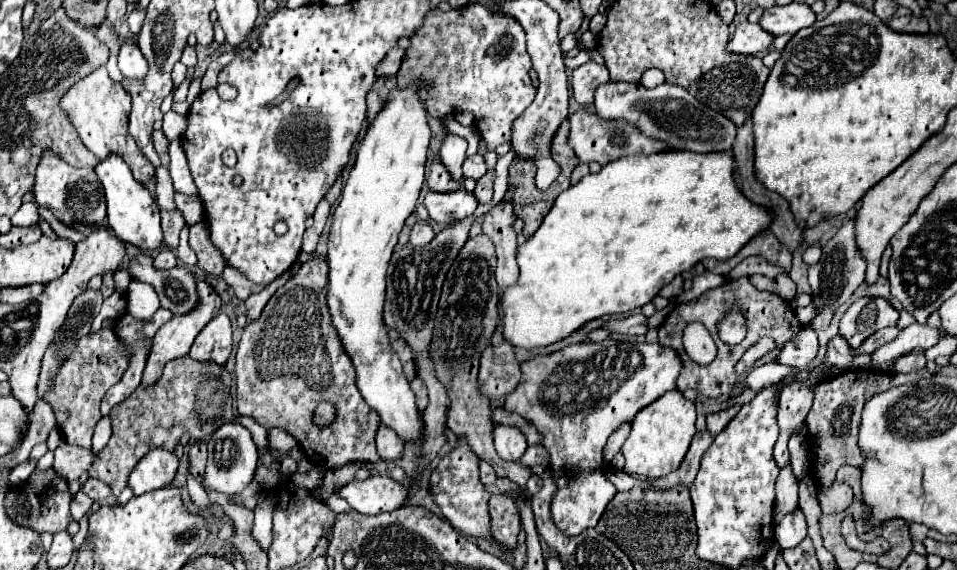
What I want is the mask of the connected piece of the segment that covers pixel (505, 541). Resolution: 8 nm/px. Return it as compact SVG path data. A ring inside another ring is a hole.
M493 493L489 499L491 513L491 533L493 539L507 549L517 545L517 535L521 531L521 517L515 499L507 493Z

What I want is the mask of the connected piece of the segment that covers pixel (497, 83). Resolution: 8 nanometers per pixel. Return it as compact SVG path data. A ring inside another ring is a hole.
M477 3L465 5L461 9L451 9L451 11L431 9L425 15L423 27L415 31L415 35L411 35L409 41L411 45L397 73L397 85L405 87L407 83L411 83L411 79L429 81L431 91L423 93L423 99L427 101L427 111L431 117L441 119L449 113L469 111L475 115L475 127L479 129L489 151L493 151L501 143L509 143L513 121L529 107L529 103L535 99L537 93L529 77L531 57L525 47L525 31L521 23L509 15L493 13L487 7Z

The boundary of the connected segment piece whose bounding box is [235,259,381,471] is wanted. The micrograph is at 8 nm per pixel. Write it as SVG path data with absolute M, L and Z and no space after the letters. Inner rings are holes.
M313 259L303 263L299 271L269 299L261 317L245 327L245 333L237 349L237 367L235 367L239 415L253 417L265 429L283 427L299 441L307 459L309 457L321 459L323 465L321 469L325 471L339 469L351 461L377 463L379 455L375 451L375 433L381 425L379 415L359 395L355 383L355 367L347 357L347 351L343 351L341 339L331 323L331 313L327 307L327 275L329 275L327 261ZM323 401L329 401L337 411L335 423L327 427L319 427L313 421L315 407Z

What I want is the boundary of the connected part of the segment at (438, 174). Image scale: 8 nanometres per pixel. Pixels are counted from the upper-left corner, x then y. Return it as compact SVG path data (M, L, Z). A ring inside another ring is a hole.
M439 159L433 161L433 165L429 167L429 175L427 175L427 185L433 189L433 191L455 191L459 189L461 185L457 181L453 181L447 173L447 169L443 167L443 163Z

